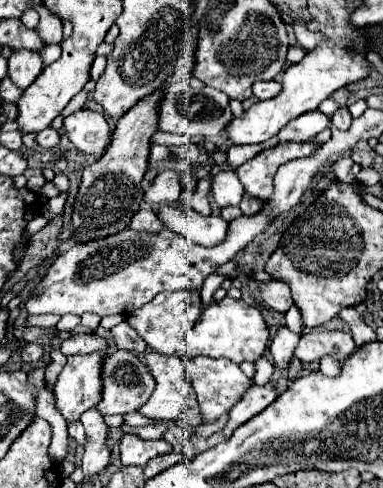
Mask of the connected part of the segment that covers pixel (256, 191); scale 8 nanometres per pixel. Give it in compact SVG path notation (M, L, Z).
M325 129L315 139L305 141L305 143L283 141L271 149L263 149L259 155L255 155L253 159L249 159L247 163L243 163L237 169L237 175L239 175L245 191L251 197L259 199L261 203L269 201L269 197L273 195L273 177L275 177L277 169L291 159L311 155L315 151L315 147L319 143L325 143L329 137L331 137L331 129Z

